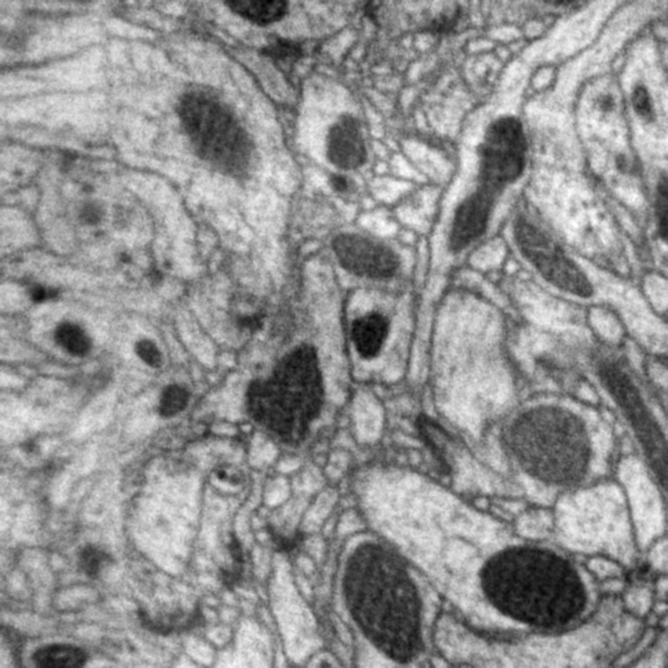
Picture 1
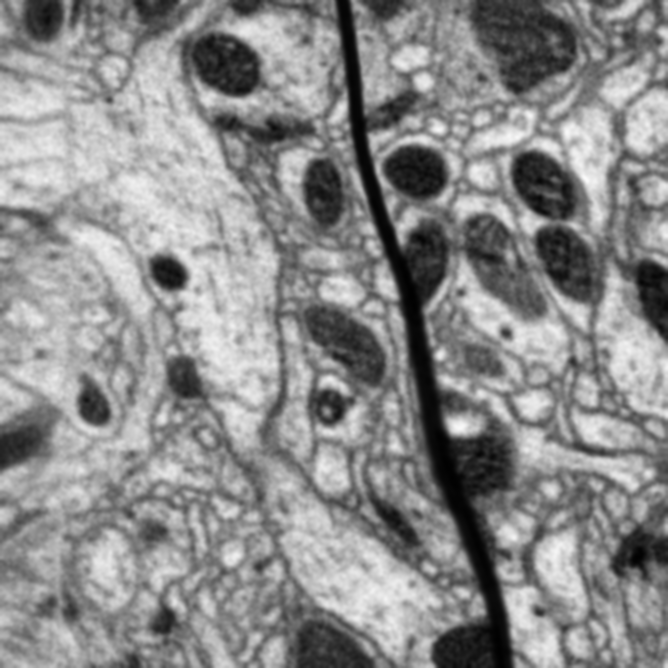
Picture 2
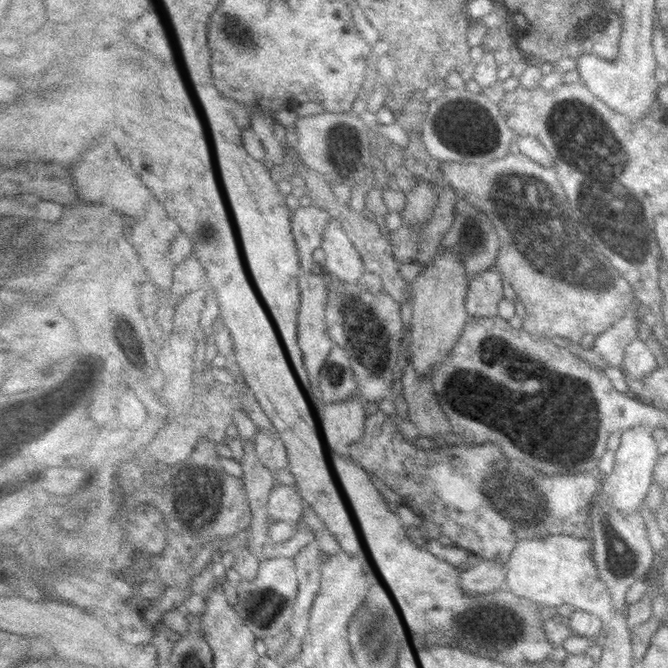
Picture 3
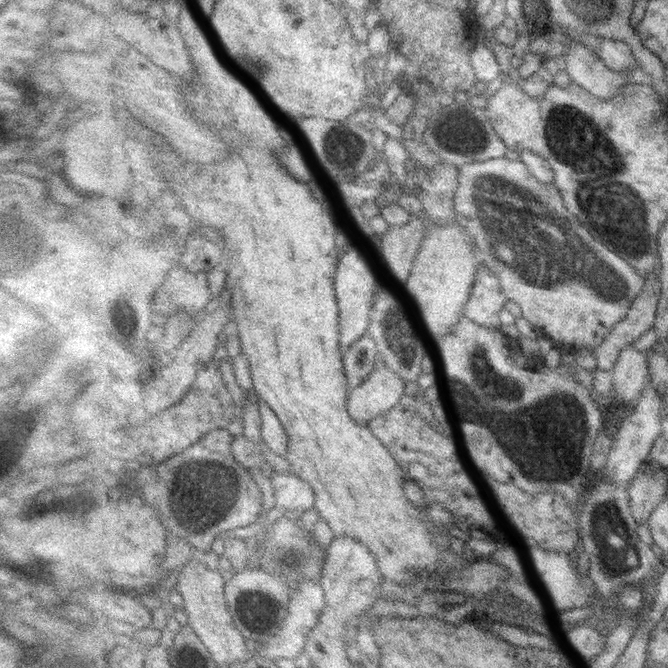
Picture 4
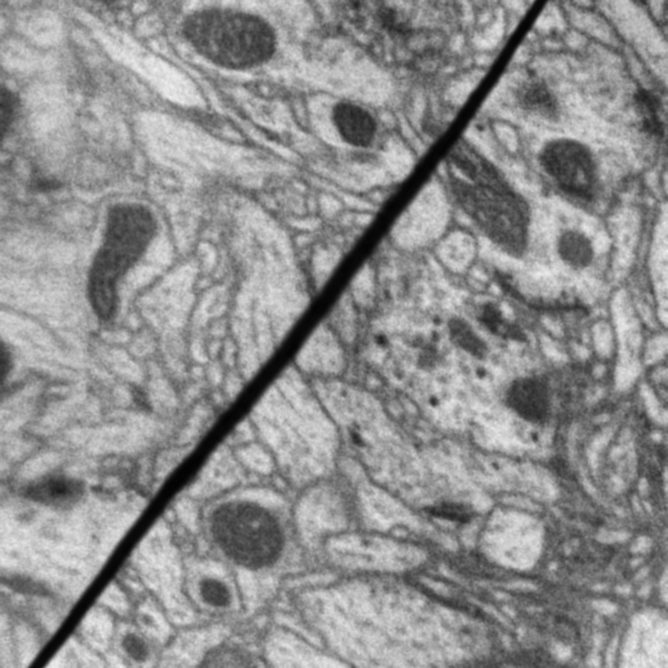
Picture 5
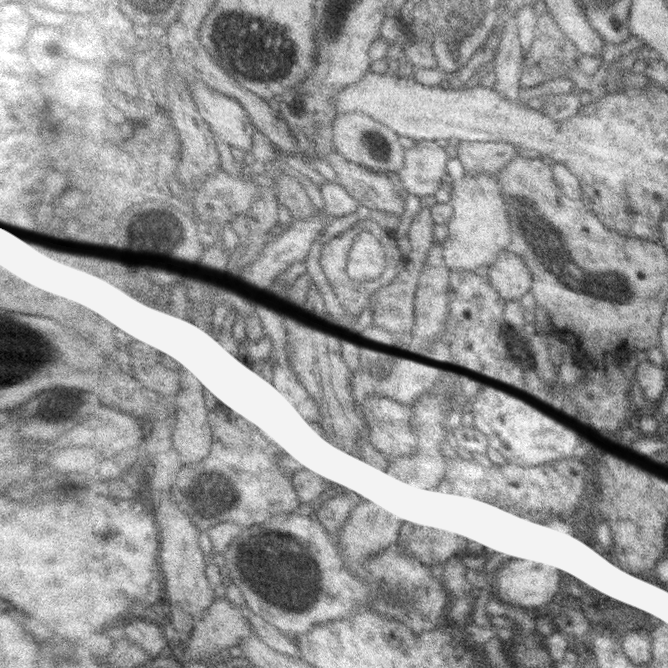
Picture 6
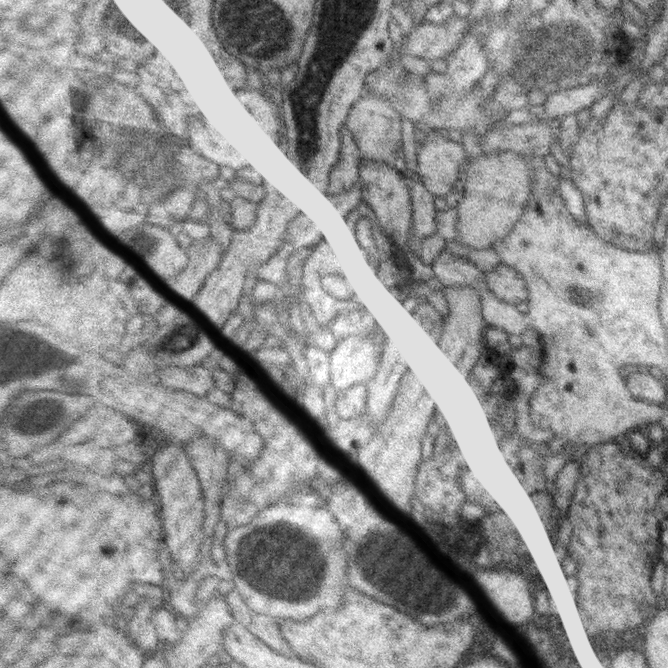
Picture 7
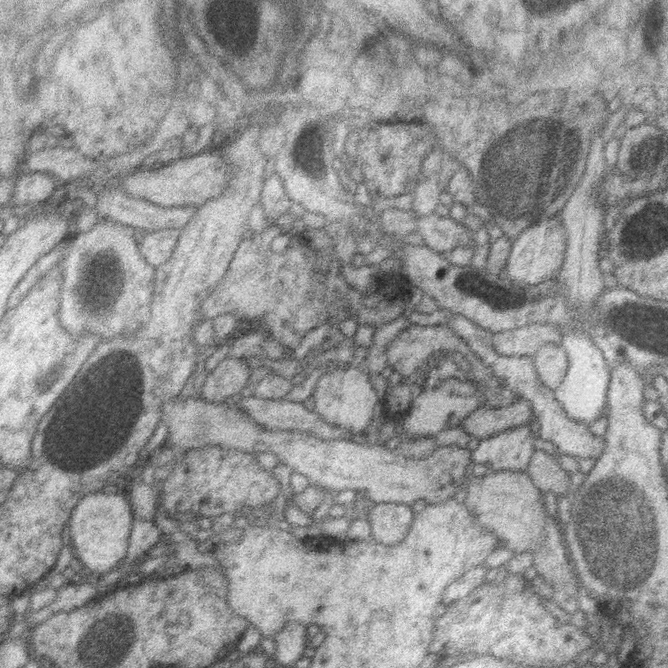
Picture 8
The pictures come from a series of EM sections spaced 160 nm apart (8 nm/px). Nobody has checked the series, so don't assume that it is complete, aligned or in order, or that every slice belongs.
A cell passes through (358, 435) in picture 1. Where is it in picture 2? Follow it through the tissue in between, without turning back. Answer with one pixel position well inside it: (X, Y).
(330, 470)

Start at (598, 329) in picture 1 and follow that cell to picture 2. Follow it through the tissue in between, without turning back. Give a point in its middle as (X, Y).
(536, 405)

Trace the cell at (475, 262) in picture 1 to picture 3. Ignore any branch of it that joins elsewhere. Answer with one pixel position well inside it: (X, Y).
(486, 293)

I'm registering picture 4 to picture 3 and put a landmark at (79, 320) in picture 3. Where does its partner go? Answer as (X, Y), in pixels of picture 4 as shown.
(76, 319)

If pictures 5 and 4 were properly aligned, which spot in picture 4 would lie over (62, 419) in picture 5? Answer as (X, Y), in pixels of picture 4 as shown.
(81, 420)

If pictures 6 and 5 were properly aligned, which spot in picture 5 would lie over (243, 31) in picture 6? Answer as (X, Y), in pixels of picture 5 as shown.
(216, 13)

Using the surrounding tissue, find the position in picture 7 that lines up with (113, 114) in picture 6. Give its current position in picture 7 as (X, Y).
(80, 142)

